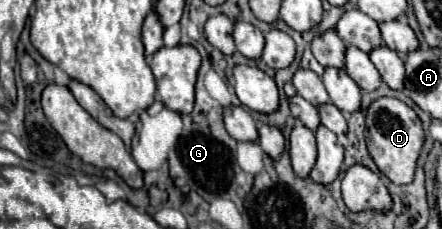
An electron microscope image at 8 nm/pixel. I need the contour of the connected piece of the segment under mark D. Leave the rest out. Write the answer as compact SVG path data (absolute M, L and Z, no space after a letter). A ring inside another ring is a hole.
M392 96L376 98L366 112L366 128L368 128L368 152L376 162L378 170L390 178L394 184L410 184L414 178L414 168L418 154L422 150L422 124L416 112L406 106L402 100Z

